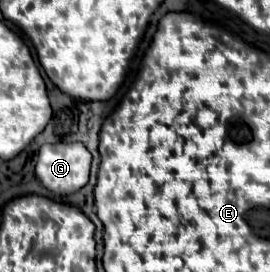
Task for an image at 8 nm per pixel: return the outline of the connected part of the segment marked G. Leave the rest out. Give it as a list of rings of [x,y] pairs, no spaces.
[[[46,143],[40,147],[36,177],[54,195],[70,195],[88,183],[92,155],[82,143]]]

